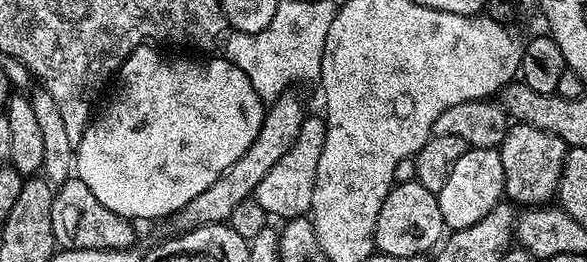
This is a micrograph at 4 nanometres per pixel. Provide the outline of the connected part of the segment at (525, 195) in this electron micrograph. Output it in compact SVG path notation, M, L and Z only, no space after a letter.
M521 123L511 124L500 146L506 176L505 196L522 207L549 202L558 192L558 180L562 177L567 148L566 142L548 131Z

